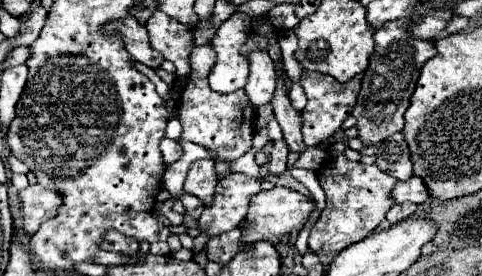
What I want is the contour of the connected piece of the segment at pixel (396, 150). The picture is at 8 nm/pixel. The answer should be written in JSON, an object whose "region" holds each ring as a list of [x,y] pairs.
{"region":[[[400,132],[394,134],[392,138],[380,142],[378,154],[376,154],[376,166],[382,172],[394,176],[396,180],[412,178],[412,162],[410,162],[408,146]]]}

